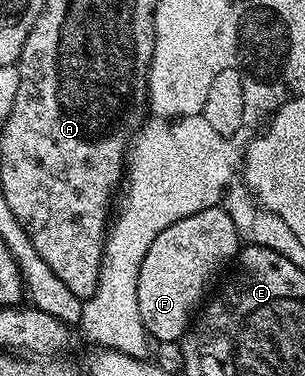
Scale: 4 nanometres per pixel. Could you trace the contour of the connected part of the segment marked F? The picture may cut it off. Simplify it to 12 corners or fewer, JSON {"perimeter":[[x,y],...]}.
{"perimeter":[[221,206],[154,237],[138,313],[156,343],[184,338],[242,240]]}

